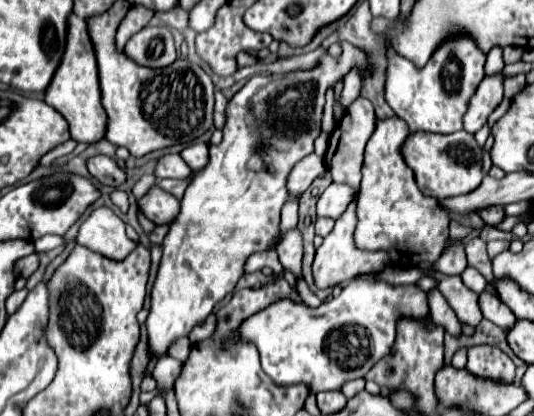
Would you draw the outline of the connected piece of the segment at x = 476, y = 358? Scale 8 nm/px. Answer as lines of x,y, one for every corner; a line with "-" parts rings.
473,345
469,347
467,371
481,377
505,379
511,383
515,375
515,363
495,345

